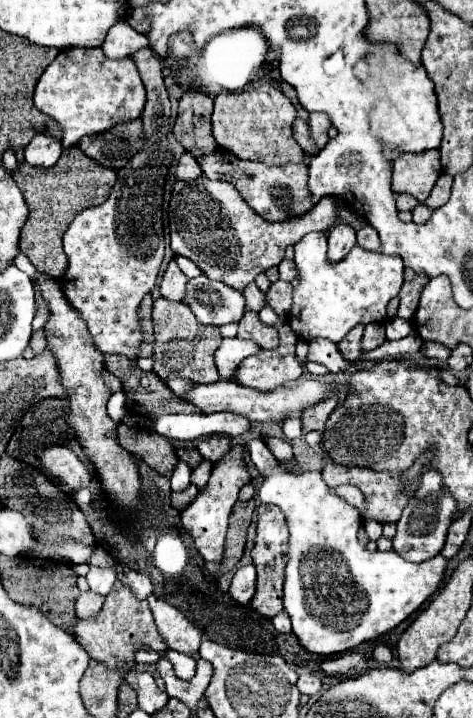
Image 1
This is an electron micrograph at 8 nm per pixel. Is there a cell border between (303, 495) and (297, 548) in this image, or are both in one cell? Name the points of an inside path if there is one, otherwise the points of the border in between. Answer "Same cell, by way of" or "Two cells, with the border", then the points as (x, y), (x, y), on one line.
Same cell, by way of (307, 522)

